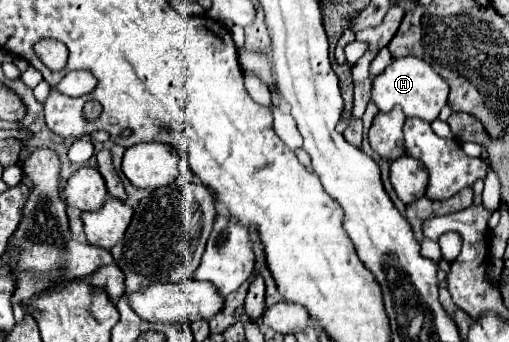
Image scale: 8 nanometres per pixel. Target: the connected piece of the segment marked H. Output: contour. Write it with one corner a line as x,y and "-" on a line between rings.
416,56
394,60
384,72
380,72
374,78
374,86
372,86
372,102
378,106
378,110
390,112
394,106
400,106
406,116
416,116
426,122
438,118
446,100
448,100
446,80
438,76
430,64
426,64

